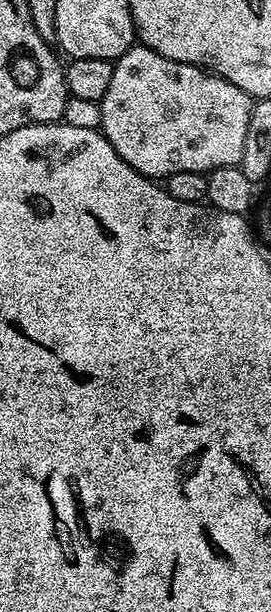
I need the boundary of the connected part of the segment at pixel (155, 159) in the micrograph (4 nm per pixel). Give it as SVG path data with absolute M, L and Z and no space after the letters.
M136 43L113 63L109 91L99 102L99 129L109 139L113 151L141 175L152 179L165 179L177 175L177 171L206 175L217 167L239 164L245 151L245 130L249 127L252 104L253 98L248 93L241 91L241 87L233 87L224 77L197 65L165 59L165 55L157 55L157 51Z

